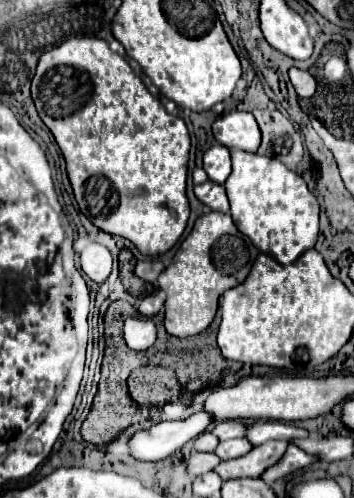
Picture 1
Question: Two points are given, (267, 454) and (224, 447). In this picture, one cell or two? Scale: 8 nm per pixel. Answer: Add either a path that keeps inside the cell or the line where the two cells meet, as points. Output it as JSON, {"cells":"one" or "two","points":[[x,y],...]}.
{"cells":"two","points":[[222,461],[232,460],[235,458],[239,458],[239,456],[244,456],[245,454],[251,452],[254,446]]}

